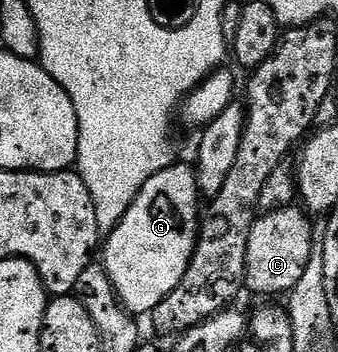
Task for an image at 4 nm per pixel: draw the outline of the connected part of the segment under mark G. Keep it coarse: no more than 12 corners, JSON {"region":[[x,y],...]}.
{"region":[[190,162],[145,181],[101,247],[132,315],[185,277],[201,196]]}

